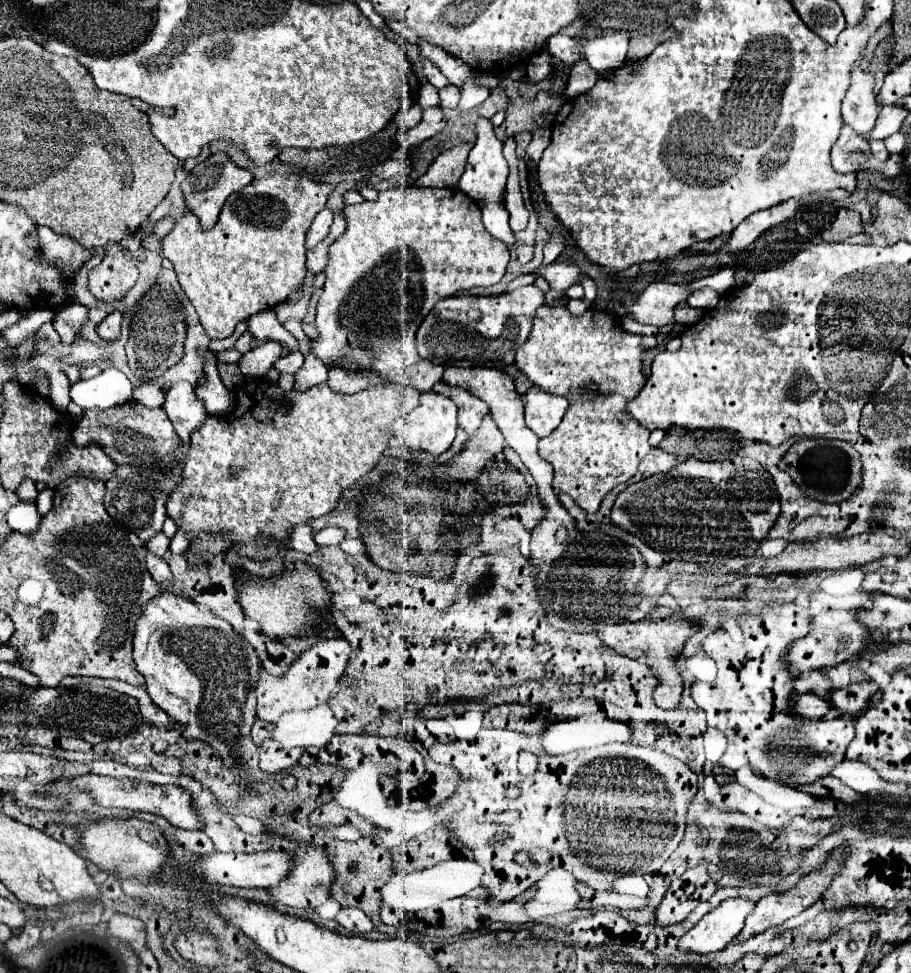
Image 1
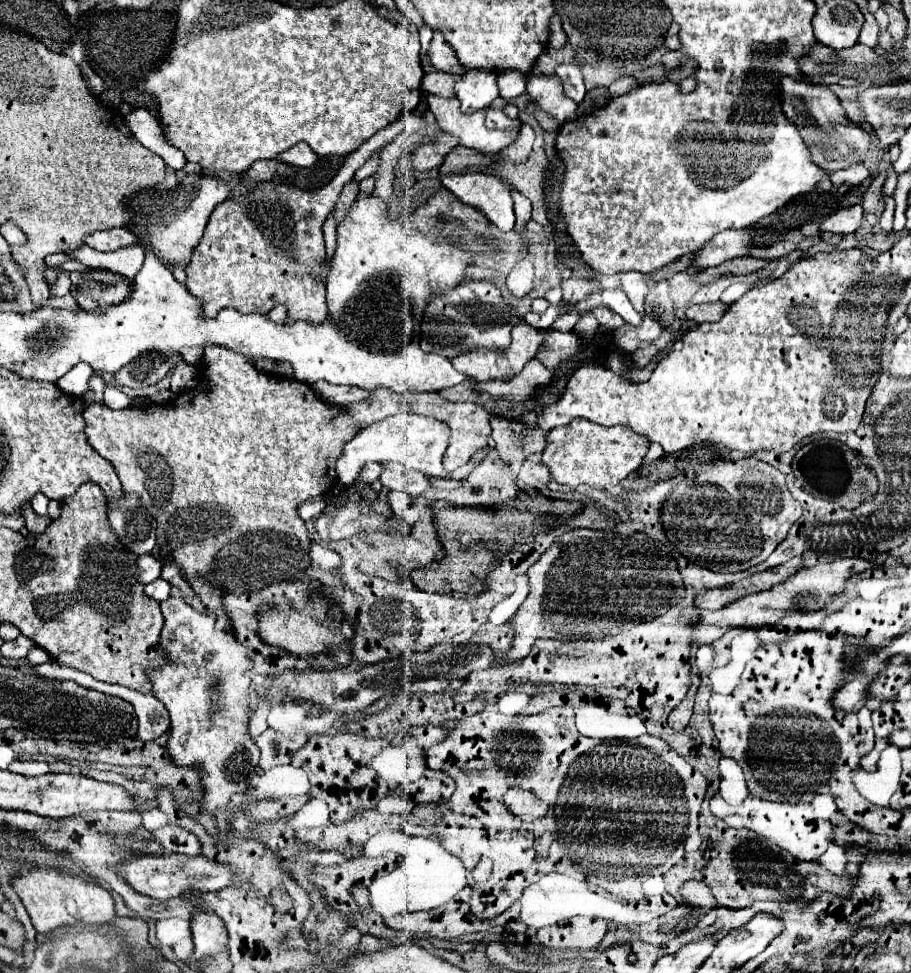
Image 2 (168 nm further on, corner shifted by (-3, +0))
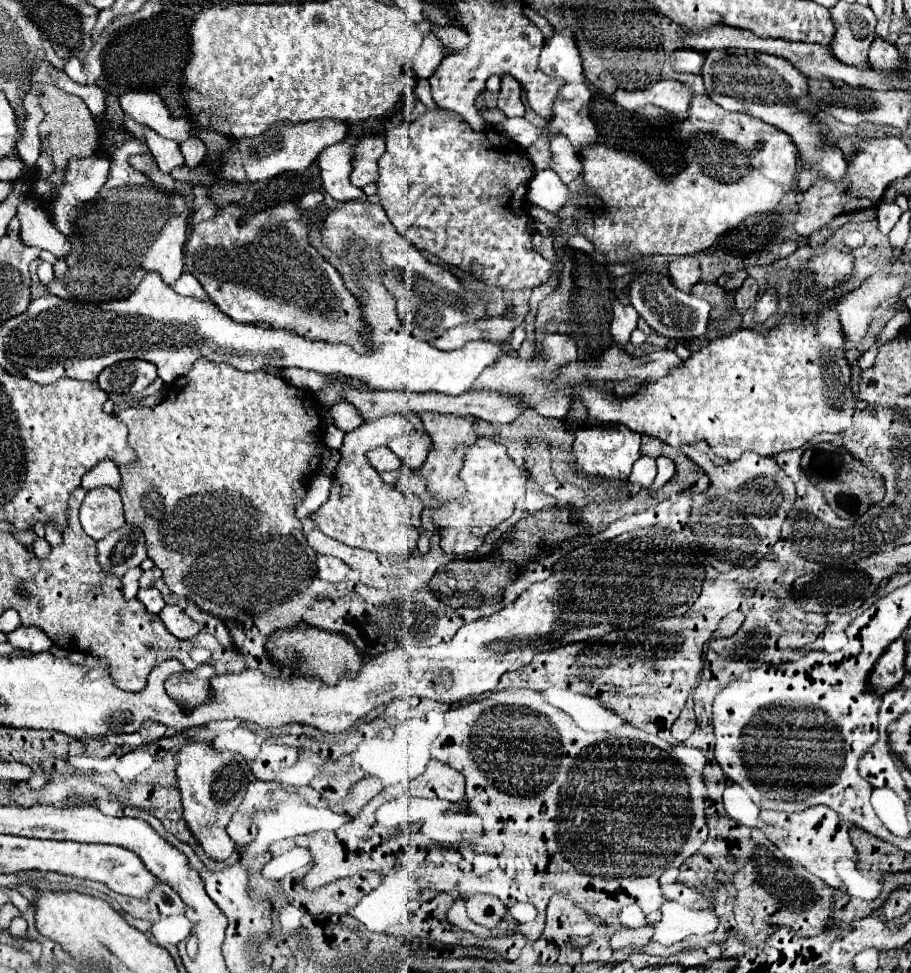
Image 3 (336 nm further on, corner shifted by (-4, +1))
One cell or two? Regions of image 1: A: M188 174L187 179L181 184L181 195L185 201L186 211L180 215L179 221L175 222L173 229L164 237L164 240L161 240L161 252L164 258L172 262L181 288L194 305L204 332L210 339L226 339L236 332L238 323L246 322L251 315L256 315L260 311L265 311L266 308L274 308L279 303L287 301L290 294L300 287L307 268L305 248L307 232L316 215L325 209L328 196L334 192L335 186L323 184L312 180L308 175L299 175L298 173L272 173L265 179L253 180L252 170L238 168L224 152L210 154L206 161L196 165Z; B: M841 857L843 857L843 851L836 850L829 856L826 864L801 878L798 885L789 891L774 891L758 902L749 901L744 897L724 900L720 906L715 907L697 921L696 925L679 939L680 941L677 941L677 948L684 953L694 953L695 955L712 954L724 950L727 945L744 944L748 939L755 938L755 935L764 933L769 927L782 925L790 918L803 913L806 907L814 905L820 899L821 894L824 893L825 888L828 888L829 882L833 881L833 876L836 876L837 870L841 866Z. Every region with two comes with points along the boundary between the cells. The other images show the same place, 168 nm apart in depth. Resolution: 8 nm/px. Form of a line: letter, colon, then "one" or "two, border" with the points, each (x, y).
A: two, border (252, 179), (223, 203), (215, 223), (208, 229), (202, 229), (194, 215), (186, 211)
B: two, border (755, 902), (752, 909), (746, 915), (739, 933), (730, 942), (731, 944)

